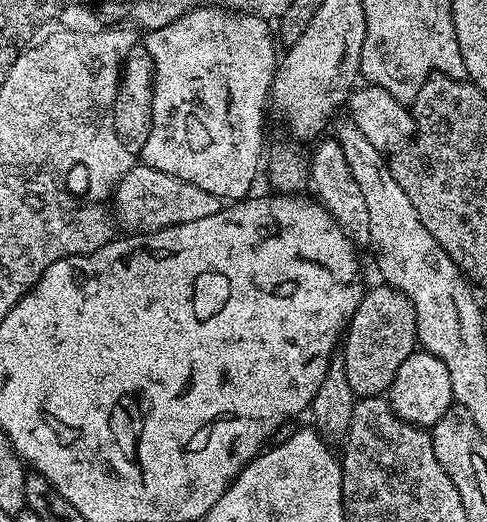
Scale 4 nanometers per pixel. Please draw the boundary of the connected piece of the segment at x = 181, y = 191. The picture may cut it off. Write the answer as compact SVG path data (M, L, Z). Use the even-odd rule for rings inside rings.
M136 163L129 172L119 178L113 187L114 193L113 216L118 228L131 235L156 233L165 227L193 223L193 219L205 219L205 215L217 215L217 211L221 208L221 198L217 195L201 191L201 187L185 183L185 179L165 175L165 171L157 171L142 163Z

